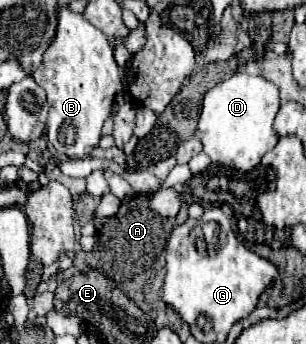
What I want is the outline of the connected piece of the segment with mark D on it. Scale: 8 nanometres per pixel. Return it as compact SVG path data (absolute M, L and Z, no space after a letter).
M235 73L231 79L215 85L205 93L197 137L213 163L237 171L251 171L261 163L261 157L277 145L277 133L273 129L277 111L279 91L271 81L263 79L261 75Z

